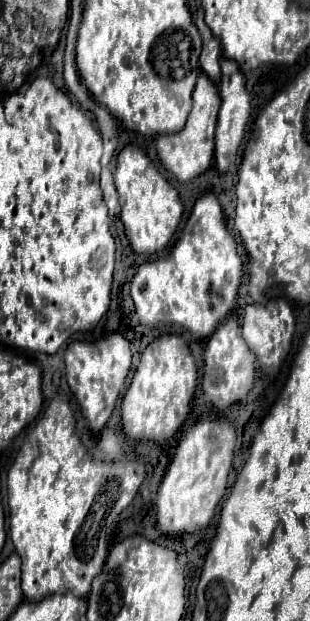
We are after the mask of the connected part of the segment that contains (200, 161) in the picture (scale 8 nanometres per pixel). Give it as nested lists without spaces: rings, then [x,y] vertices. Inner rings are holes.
[[[201,73],[193,91],[193,109],[189,113],[187,125],[179,133],[163,133],[157,137],[157,153],[163,167],[183,183],[201,175],[213,163],[213,129],[217,127],[219,105],[221,99],[219,99],[217,85],[207,81],[205,73]]]

